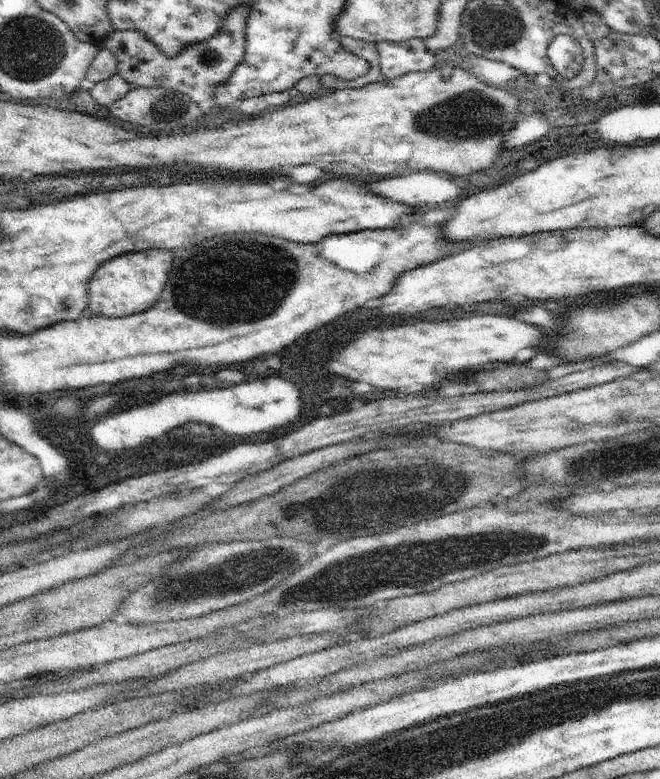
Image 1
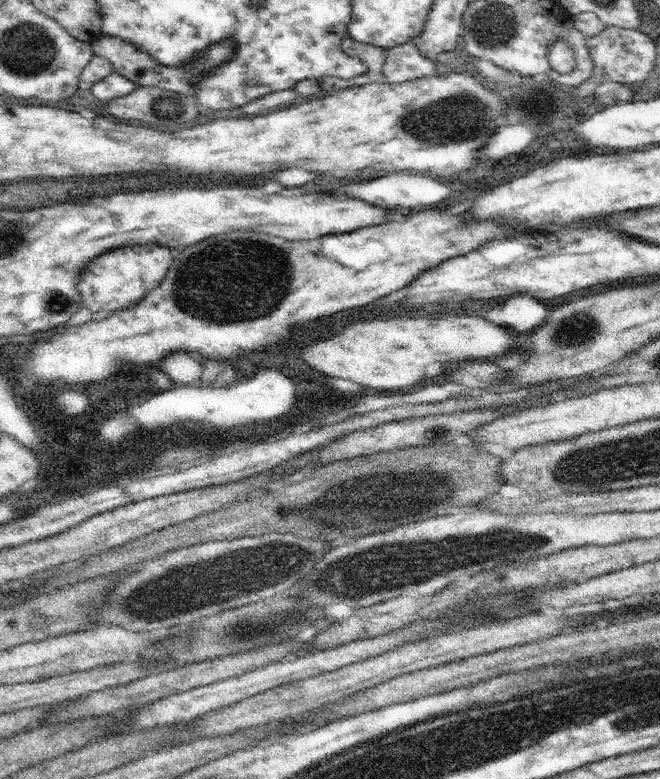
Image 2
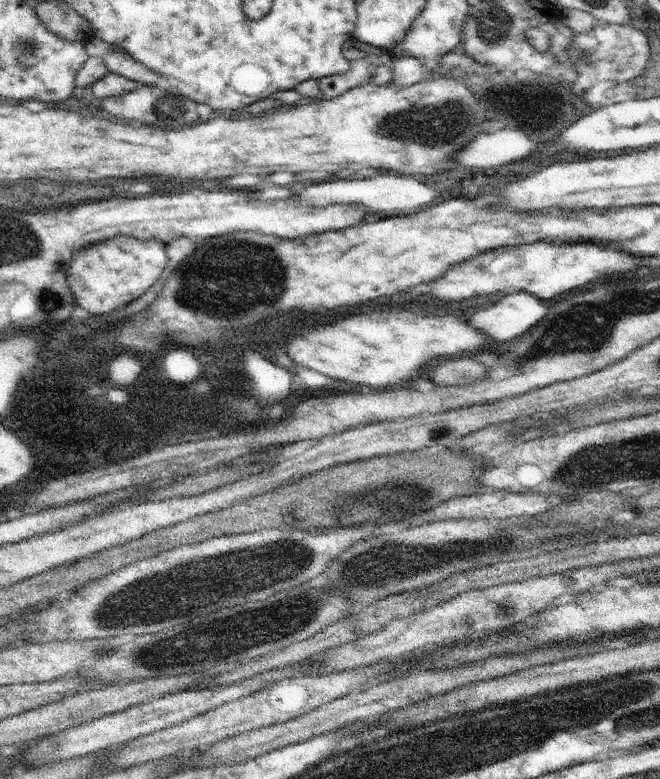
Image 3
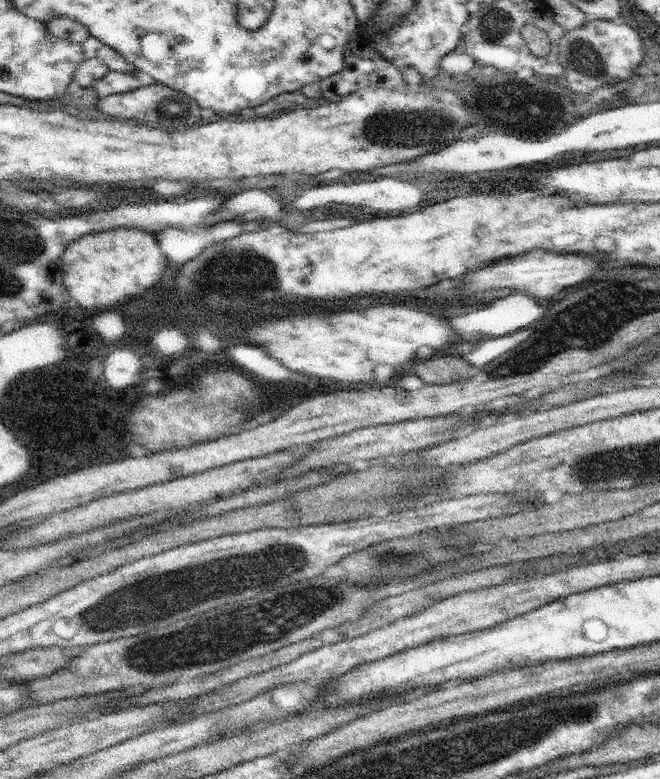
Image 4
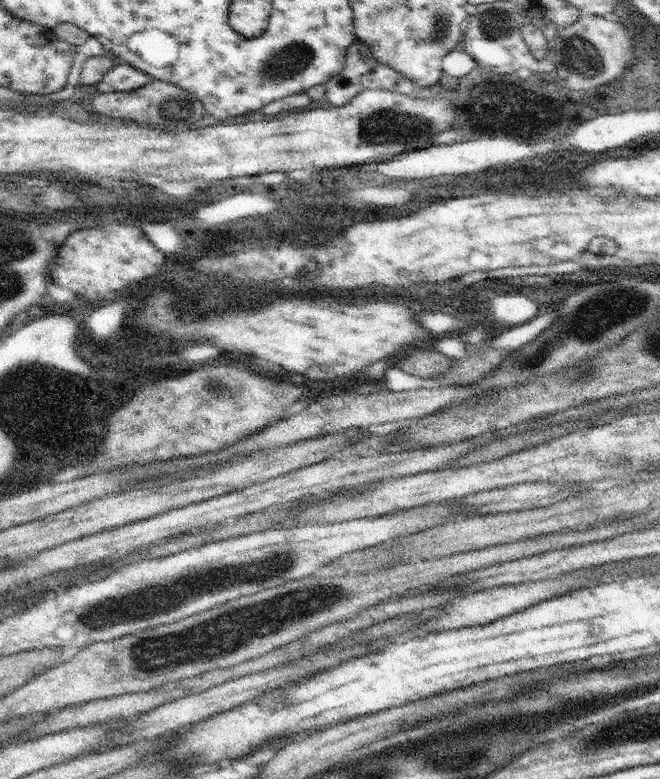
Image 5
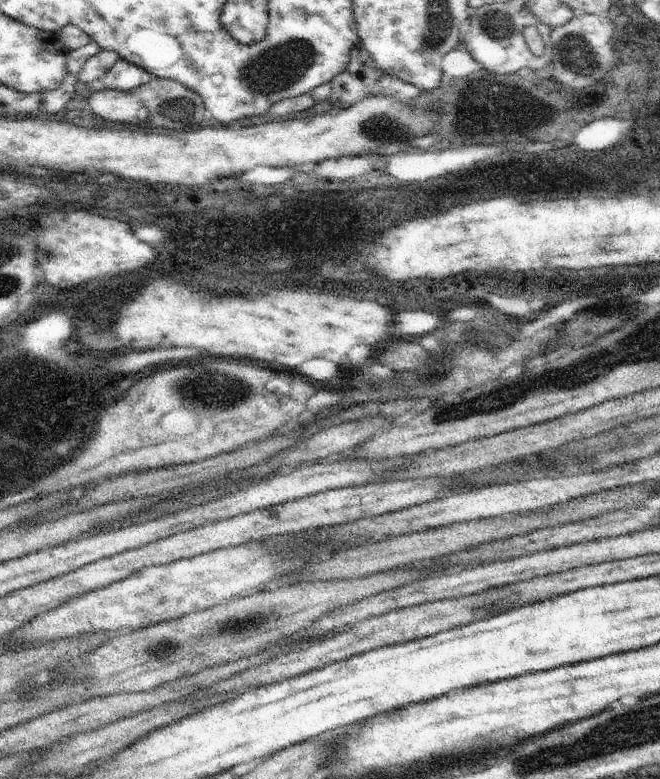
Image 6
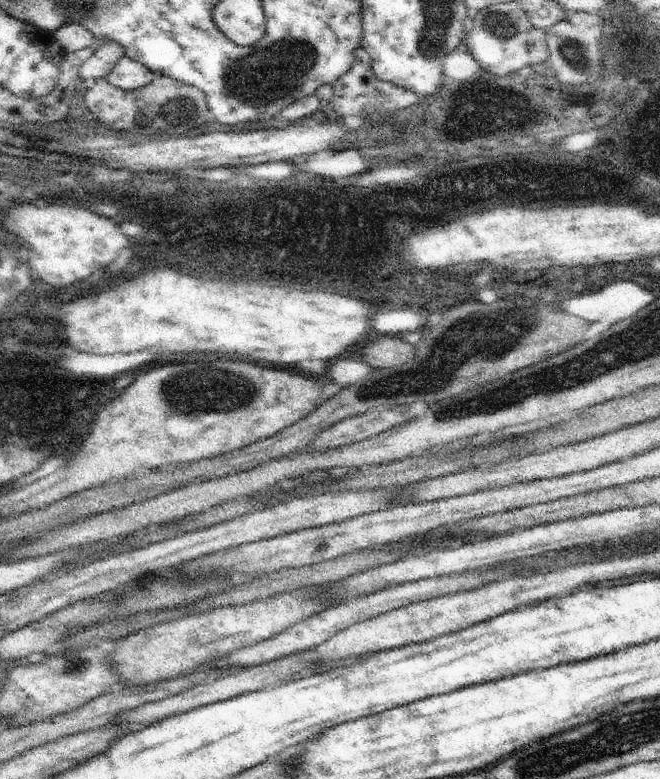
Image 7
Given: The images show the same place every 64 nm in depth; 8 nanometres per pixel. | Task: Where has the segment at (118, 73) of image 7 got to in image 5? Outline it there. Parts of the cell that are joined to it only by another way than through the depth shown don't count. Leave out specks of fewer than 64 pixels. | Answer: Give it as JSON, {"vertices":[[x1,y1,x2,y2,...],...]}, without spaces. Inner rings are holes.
{"vertices":[[126,63,118,64,96,85,100,94,114,92,131,92,152,82,152,76,144,74,138,68,132,68]]}

